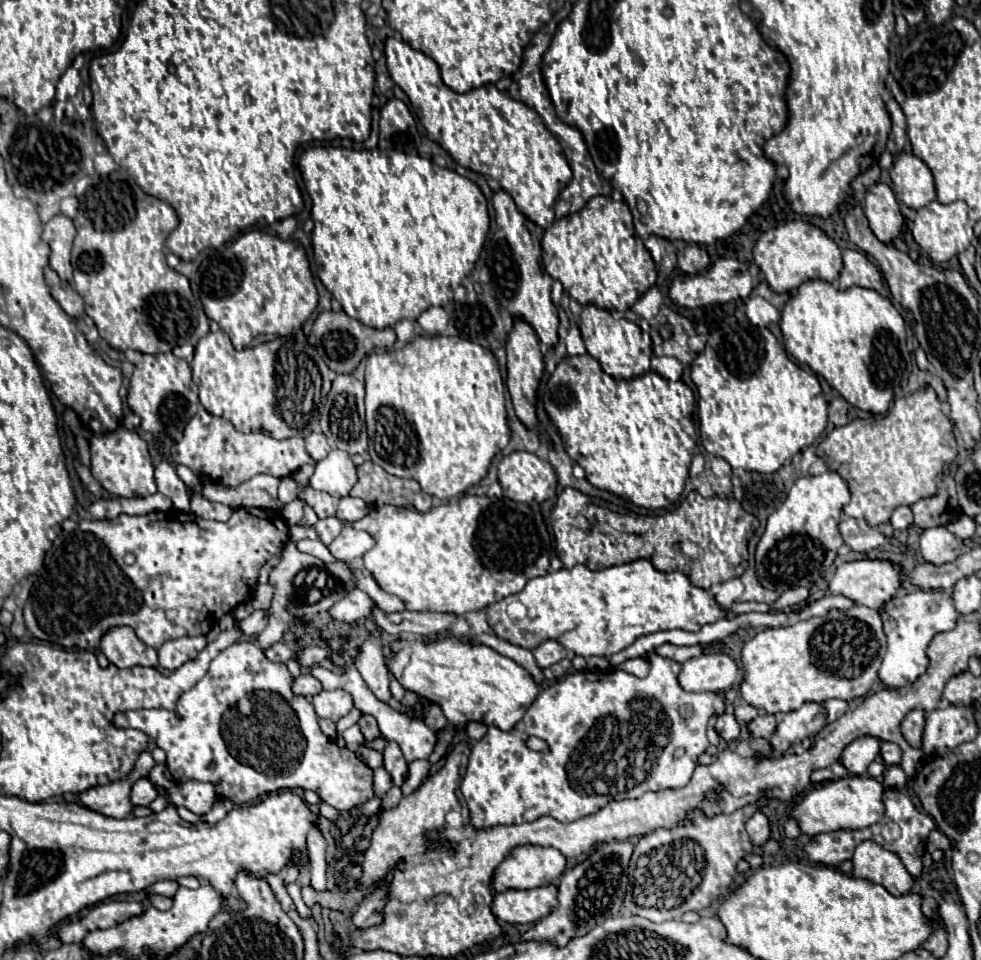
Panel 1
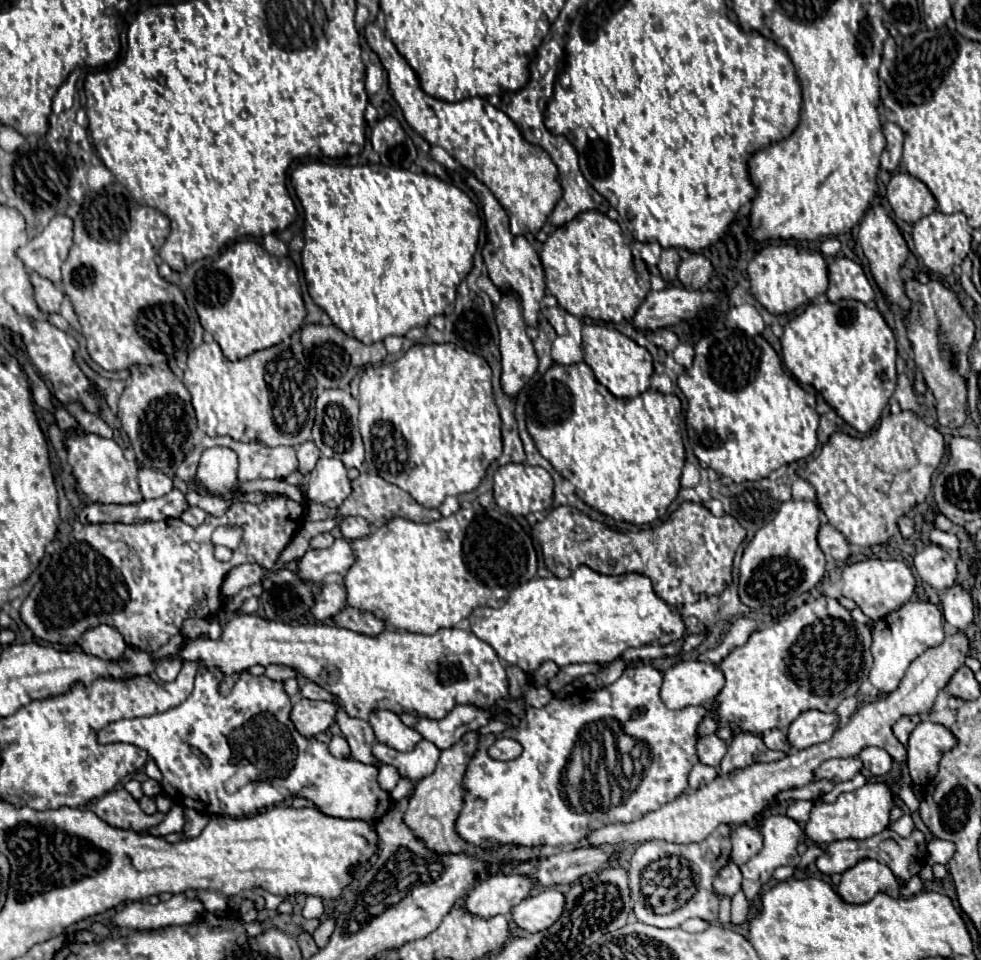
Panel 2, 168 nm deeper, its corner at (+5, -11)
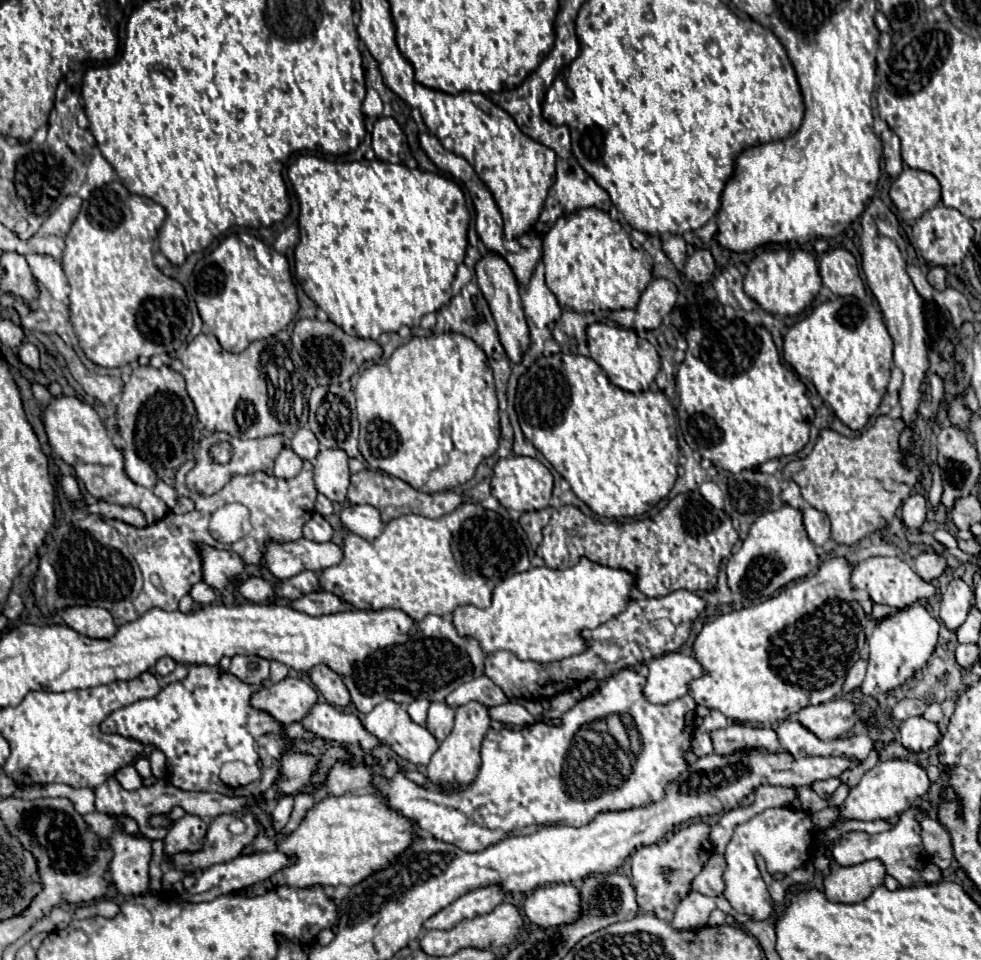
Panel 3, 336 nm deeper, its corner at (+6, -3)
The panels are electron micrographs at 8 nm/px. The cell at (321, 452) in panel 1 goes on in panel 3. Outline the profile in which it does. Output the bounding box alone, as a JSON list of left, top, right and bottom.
[292,428,318,462]

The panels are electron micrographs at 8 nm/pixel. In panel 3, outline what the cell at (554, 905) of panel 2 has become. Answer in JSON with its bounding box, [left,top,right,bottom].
[524,884,580,928]

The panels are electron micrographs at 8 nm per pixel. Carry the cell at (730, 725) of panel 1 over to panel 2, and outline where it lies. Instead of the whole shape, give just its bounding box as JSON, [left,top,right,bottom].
[697,734,727,768]

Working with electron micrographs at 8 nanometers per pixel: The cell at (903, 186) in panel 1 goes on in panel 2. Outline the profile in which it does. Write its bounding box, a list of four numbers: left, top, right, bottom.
[887,172,937,224]

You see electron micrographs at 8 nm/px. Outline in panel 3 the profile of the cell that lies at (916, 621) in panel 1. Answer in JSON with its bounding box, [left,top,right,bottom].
[860,602,940,696]

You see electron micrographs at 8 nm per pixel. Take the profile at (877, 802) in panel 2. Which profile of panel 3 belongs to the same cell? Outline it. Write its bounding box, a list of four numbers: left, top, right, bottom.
[838,760,930,822]

